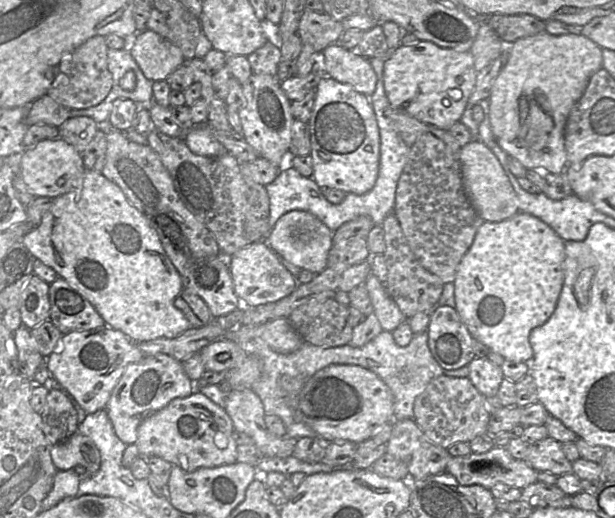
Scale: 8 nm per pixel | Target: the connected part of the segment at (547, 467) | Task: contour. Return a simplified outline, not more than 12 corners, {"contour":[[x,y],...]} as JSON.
{"contour":[[560,442],[529,445],[525,461],[538,472],[573,472]]}

